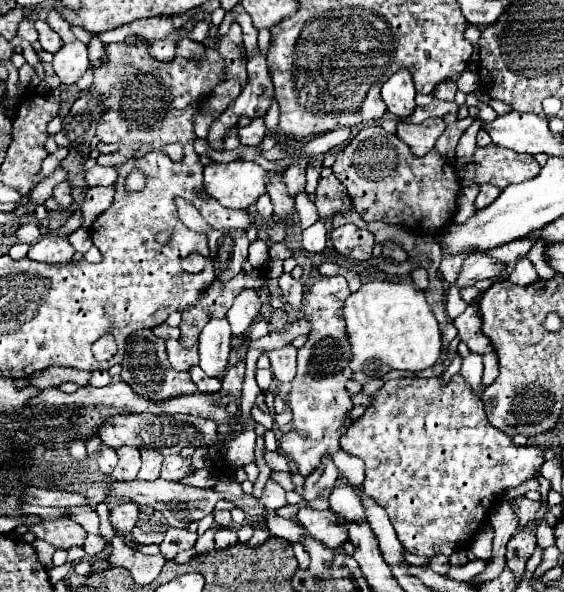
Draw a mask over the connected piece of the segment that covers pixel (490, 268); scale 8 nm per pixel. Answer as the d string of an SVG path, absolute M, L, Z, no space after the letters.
M477 251L477 253L471 253L471 255L465 259L465 263L463 263L463 267L461 267L459 275L457 275L455 285L457 285L459 289L471 287L471 285L475 285L475 283L481 281L481 279L497 277L499 271L501 271L501 261L491 259L489 255Z

